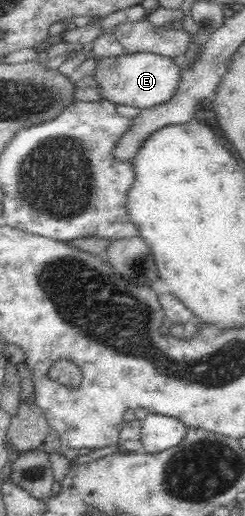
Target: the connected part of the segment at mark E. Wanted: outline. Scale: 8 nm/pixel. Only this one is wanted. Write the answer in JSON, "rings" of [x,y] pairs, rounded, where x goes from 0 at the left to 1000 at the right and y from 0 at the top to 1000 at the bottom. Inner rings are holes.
{"rings":[[[559,101],[396,116],[380,151],[412,190],[465,202],[527,202],[588,211],[690,194],[731,167],[735,124],[682,109]]]}

